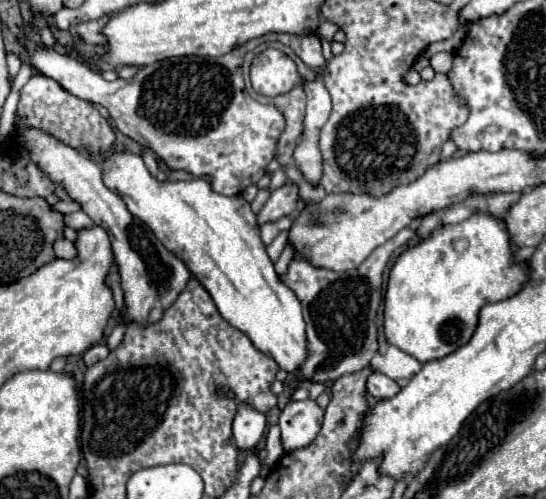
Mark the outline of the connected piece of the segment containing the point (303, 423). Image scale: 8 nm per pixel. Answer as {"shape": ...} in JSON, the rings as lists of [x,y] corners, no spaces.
{"shape":[[[289,401],[279,415],[283,451],[291,453],[293,449],[303,449],[309,445],[317,437],[321,423],[323,409],[315,401]]]}

